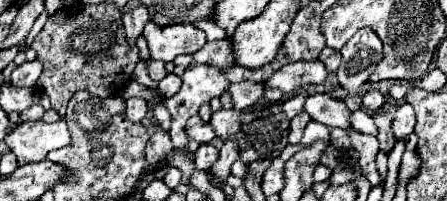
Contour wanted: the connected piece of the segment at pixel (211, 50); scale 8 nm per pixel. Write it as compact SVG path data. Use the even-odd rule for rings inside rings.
M228 40L206 42L198 52L192 54L192 64L210 64L210 66L224 68L232 60L232 52L228 46L230 46Z

